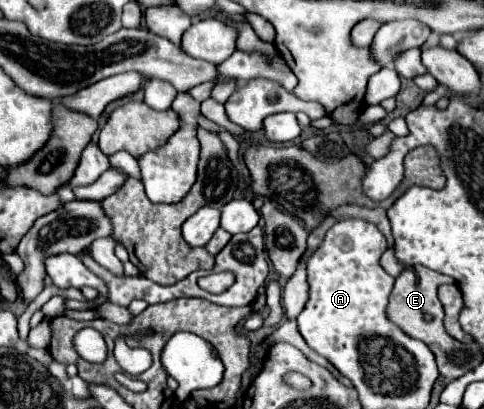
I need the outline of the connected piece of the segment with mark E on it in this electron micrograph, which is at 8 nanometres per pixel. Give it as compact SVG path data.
M416 265L405 269L394 284L394 290L390 294L390 304L388 304L388 316L398 324L408 336L422 340L426 346L430 346L432 354L436 356L436 364L440 370L440 376L444 378L460 378L468 372L468 348L466 344L454 340L446 330L444 330L444 314L442 314L442 304L436 296L436 288L440 284L452 282L450 276L438 274L424 266Z

